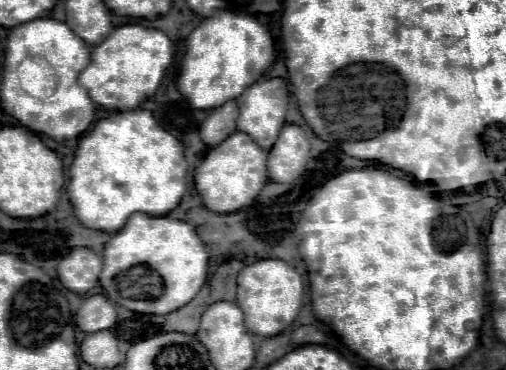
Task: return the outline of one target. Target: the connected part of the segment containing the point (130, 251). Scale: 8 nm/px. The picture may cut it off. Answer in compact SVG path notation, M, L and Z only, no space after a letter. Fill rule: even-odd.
M134 213L130 221L110 237L104 249L104 269L98 275L98 283L94 285L108 287L119 273L130 269L130 265L150 265L162 277L166 289L158 299L124 299L118 293L110 293L110 299L134 313L152 313L166 315L172 313L186 303L190 303L200 287L206 283L208 275L208 251L206 245L196 235L196 229L190 223L172 219L172 217L150 217L146 213Z

